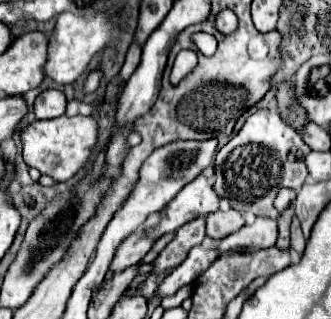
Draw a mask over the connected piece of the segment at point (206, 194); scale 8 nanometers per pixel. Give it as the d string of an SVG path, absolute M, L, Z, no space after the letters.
M200 174L186 188L182 188L182 192L178 192L174 200L170 200L170 206L166 206L166 210L158 212L160 218L156 224L146 226L146 236L158 240L162 234L174 232L176 228L198 216L208 216L210 212L216 212L218 202L220 196Z

